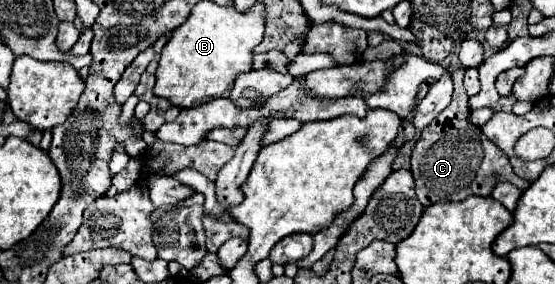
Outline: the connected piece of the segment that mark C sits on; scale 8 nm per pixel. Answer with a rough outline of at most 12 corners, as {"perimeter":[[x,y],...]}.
{"perimeter":[[463,71],[451,105],[413,147],[417,199],[429,207],[519,189],[509,157],[467,121]]}

